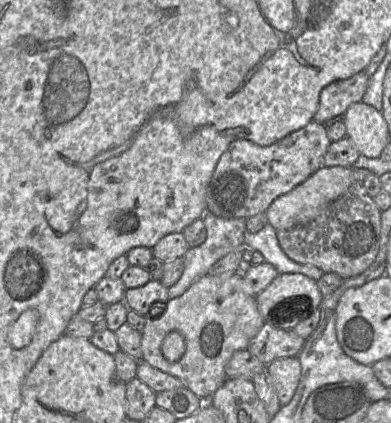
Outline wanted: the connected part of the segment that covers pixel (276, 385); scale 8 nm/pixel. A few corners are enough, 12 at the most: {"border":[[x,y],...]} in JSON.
{"border":[[296,357],[278,358],[266,373],[281,406],[301,376]]}

